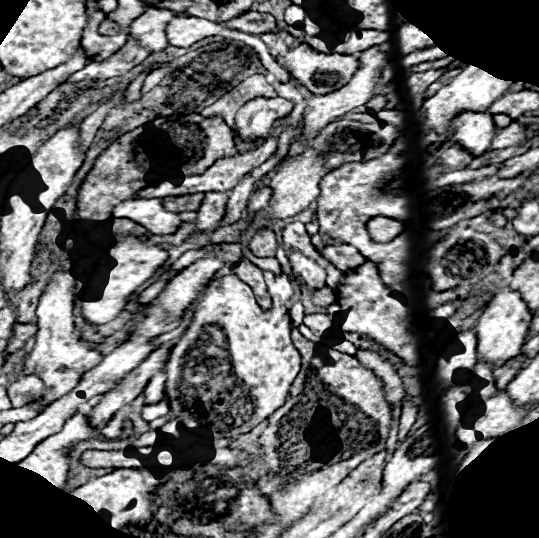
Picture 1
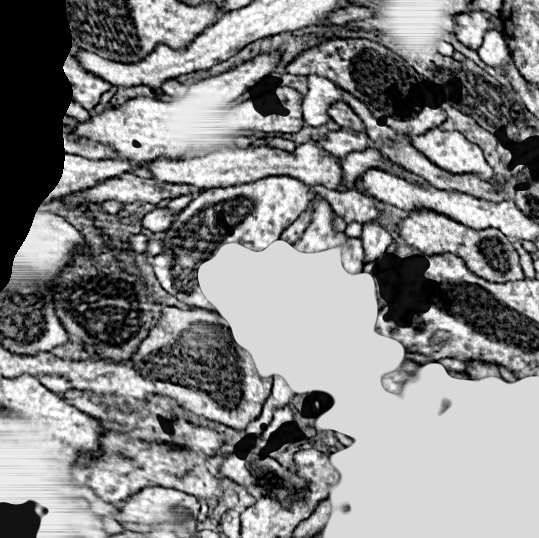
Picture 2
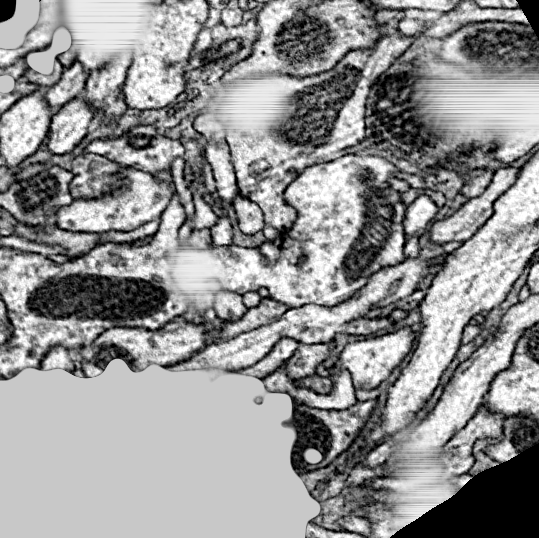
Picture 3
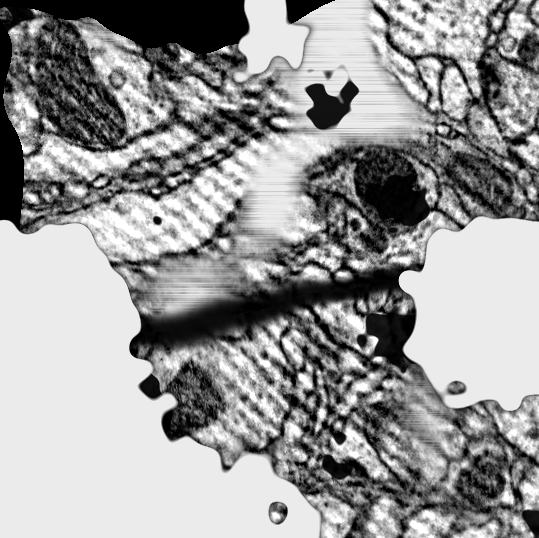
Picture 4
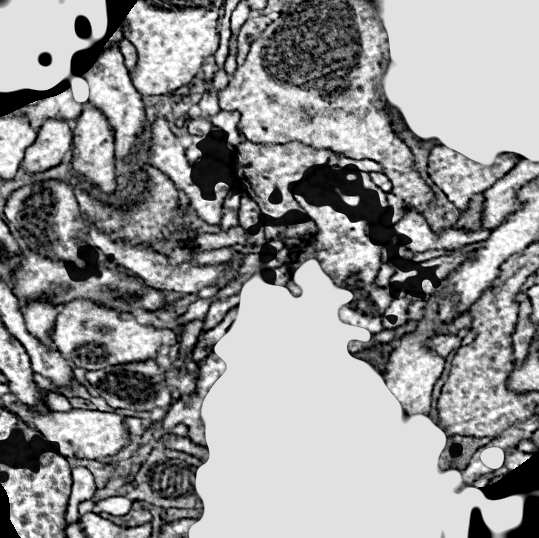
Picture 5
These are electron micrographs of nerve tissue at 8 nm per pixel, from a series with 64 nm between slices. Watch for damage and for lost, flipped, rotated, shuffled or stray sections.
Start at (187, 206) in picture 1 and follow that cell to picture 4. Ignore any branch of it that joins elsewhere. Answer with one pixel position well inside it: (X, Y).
(336, 214)

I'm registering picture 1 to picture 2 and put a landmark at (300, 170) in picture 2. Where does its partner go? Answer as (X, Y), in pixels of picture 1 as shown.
(214, 268)

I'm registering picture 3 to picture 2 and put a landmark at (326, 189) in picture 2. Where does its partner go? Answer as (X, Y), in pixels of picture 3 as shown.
(296, 310)

